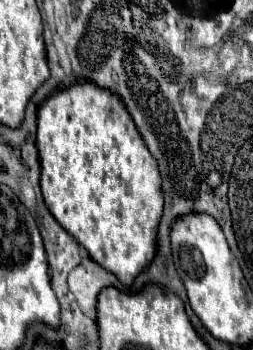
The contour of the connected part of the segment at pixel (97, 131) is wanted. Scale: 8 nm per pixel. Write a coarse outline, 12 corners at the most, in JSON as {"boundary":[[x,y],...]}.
{"boundary":[[122,99],[38,109],[42,195],[124,285],[150,265],[160,173]]}

